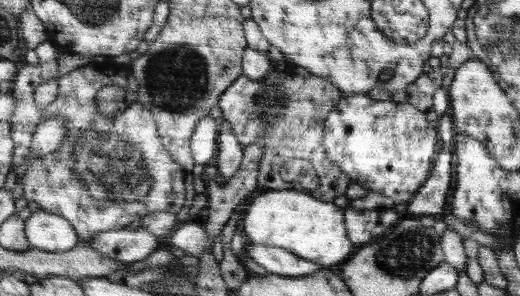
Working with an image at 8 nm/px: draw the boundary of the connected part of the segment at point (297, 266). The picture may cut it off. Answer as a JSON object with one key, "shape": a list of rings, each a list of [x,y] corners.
{"shape":[[[249,243],[246,251],[254,262],[267,270],[268,274],[290,277],[310,276],[310,274],[324,269],[322,265],[297,257],[285,248]]]}

